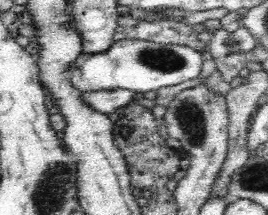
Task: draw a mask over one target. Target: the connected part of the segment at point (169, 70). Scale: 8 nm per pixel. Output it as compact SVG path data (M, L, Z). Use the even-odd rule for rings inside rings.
M119 40L106 54L85 55L71 68L71 81L83 92L124 88L141 95L149 90L177 86L201 74L205 60L202 52L191 46L159 44L144 40Z

